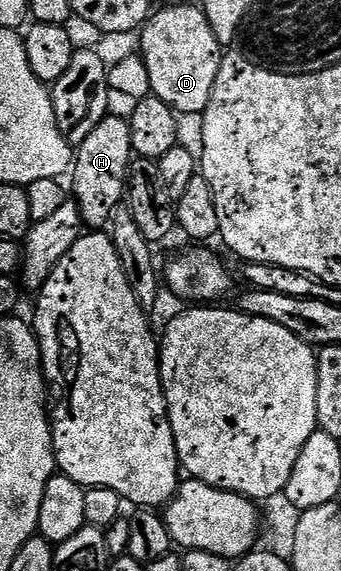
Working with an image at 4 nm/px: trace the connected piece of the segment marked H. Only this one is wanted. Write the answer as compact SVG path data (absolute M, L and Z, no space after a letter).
M115 113L105 116L101 125L97 125L97 129L93 129L93 133L89 133L89 137L85 137L85 141L81 141L81 145L74 148L69 172L69 191L79 207L84 228L103 229L110 224L111 216L128 194L132 162L131 124L124 116L122 119Z

